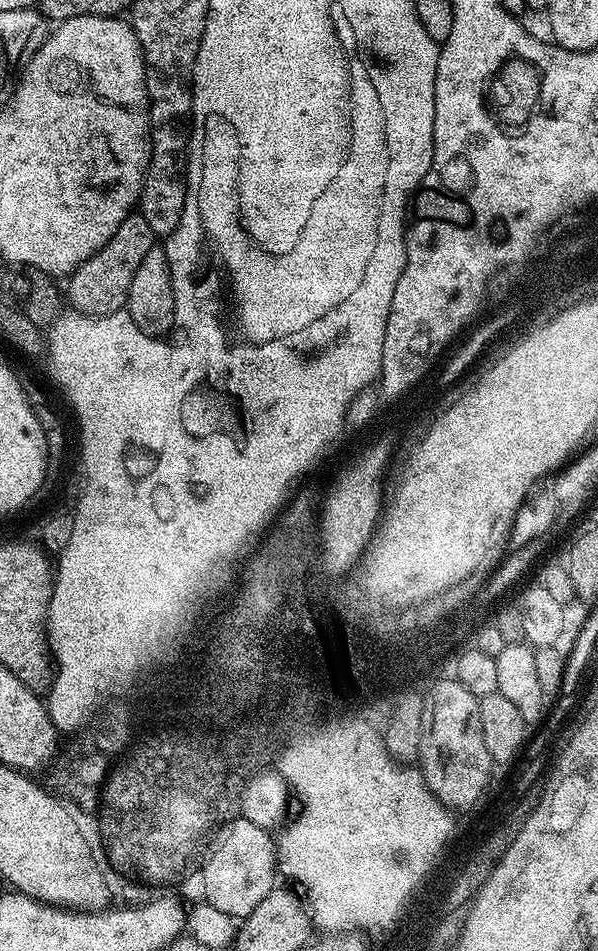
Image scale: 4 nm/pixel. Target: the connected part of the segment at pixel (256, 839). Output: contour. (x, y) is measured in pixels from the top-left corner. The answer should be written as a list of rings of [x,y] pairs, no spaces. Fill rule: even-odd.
[[[243,818],[224,824],[215,833],[214,843],[202,864],[203,899],[214,906],[214,910],[222,910],[222,914],[233,918],[243,918],[249,916],[254,906],[272,892],[278,880],[276,840],[272,835],[269,829],[254,826],[254,822]]]

